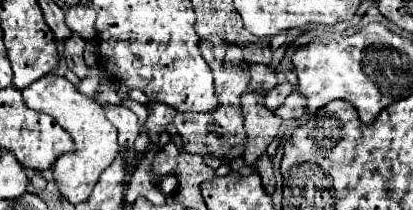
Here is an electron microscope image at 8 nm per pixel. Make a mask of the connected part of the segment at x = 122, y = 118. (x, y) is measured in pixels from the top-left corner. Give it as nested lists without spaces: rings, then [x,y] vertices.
[[[105,104],[103,110],[105,110],[109,122],[119,132],[119,146],[121,148],[131,148],[135,138],[139,136],[139,120],[137,120],[137,116],[131,110],[127,110],[127,108],[119,106],[119,104]]]

